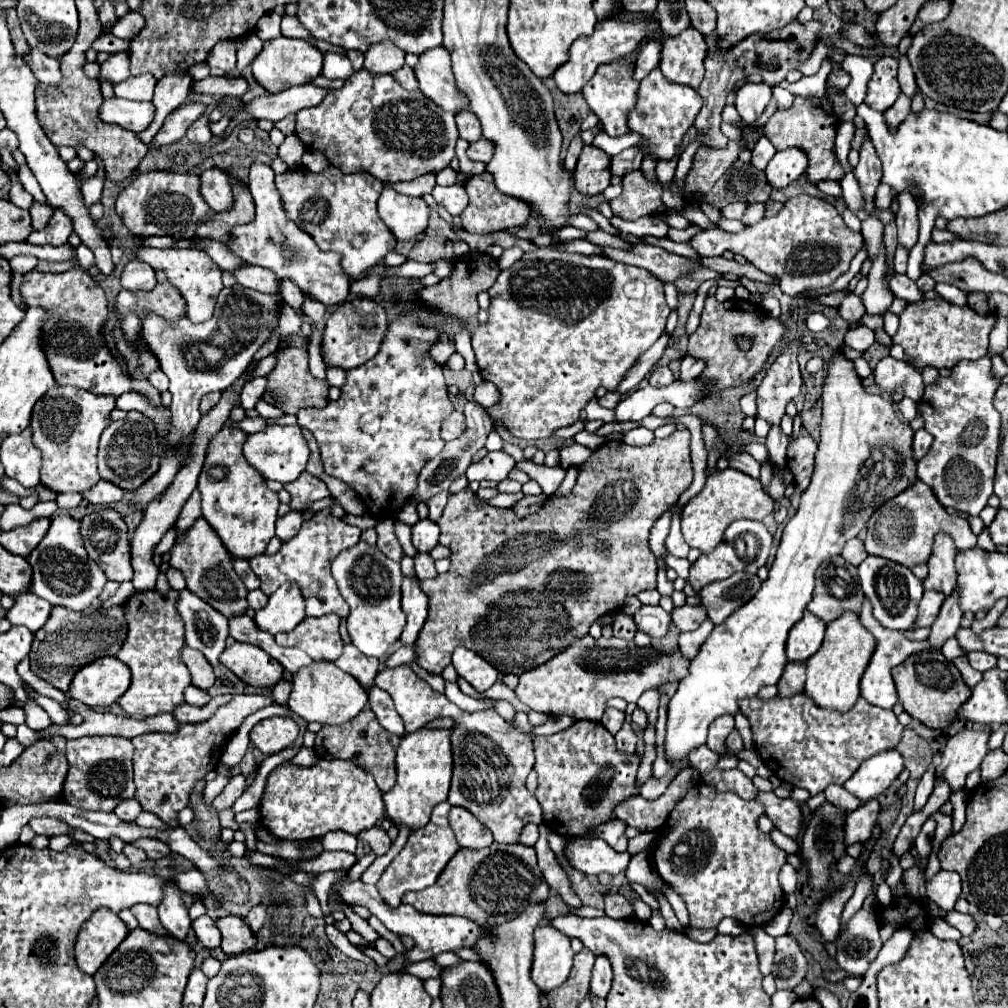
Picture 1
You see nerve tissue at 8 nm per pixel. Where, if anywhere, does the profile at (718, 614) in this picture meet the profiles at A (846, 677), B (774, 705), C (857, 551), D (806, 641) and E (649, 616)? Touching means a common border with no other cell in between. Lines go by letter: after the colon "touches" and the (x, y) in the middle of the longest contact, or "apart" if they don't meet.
A: apart
B: apart
C: apart
D: apart
E: apart

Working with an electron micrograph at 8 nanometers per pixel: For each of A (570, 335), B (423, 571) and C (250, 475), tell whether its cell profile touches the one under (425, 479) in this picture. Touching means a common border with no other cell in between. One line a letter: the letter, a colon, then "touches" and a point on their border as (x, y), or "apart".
A: touches (490, 416)
B: apart
C: apart

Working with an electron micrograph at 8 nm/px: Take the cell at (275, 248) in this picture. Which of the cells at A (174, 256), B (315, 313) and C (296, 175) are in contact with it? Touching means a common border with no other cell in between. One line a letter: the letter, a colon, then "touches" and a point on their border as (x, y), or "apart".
A: apart
B: touches (317, 300)
C: touches (306, 231)

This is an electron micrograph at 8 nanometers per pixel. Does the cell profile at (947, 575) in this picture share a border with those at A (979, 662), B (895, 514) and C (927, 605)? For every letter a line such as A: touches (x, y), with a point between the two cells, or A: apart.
A: apart
B: touches (934, 541)
C: touches (936, 590)

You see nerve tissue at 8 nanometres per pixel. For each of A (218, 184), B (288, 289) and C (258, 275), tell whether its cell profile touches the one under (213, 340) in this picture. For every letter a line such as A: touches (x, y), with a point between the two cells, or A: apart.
A: apart
B: touches (281, 295)
C: touches (255, 290)

